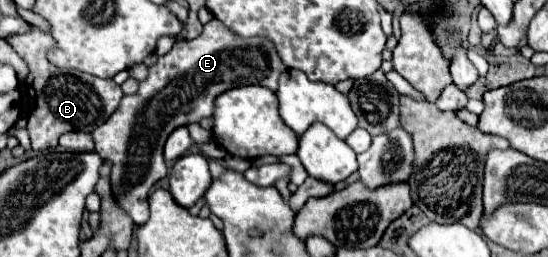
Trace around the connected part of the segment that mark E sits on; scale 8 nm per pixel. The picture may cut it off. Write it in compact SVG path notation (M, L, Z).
M219 19L205 23L199 37L175 43L167 55L149 67L149 77L139 83L139 91L123 95L119 109L93 131L95 151L113 163L113 195L137 225L149 219L149 189L167 175L163 159L167 135L179 125L209 117L213 101L221 91L241 85L265 85L277 91L277 79L285 69L271 39L239 37Z

